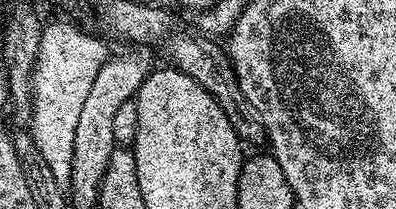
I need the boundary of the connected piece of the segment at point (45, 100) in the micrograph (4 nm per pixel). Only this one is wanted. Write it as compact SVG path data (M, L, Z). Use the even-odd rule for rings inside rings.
M58 20L55 24L47 23L42 30L40 38L40 54L36 54L36 66L34 67L34 81L32 90L34 91L34 105L30 111L30 123L28 133L34 140L36 149L40 152L41 157L52 170L52 175L56 182L61 186L69 185L70 175L72 174L72 146L76 139L76 125L80 118L80 109L85 102L88 90L92 87L96 74L100 74L100 66L108 58L106 44L101 35L93 31L81 32L72 24L65 24L64 21Z

